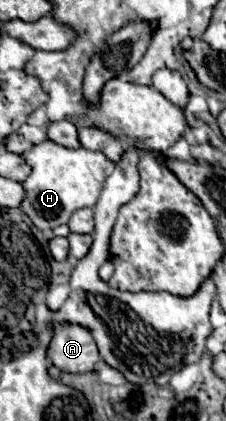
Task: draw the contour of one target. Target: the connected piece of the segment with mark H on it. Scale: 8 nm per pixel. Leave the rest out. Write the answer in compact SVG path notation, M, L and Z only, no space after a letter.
M44 140L42 144L26 152L26 162L32 166L32 174L28 176L28 180L24 180L28 196L24 198L22 210L30 216L38 230L68 224L70 216L76 210L96 206L104 188L106 174L114 166L102 152L92 152L86 148L70 150L52 140Z

